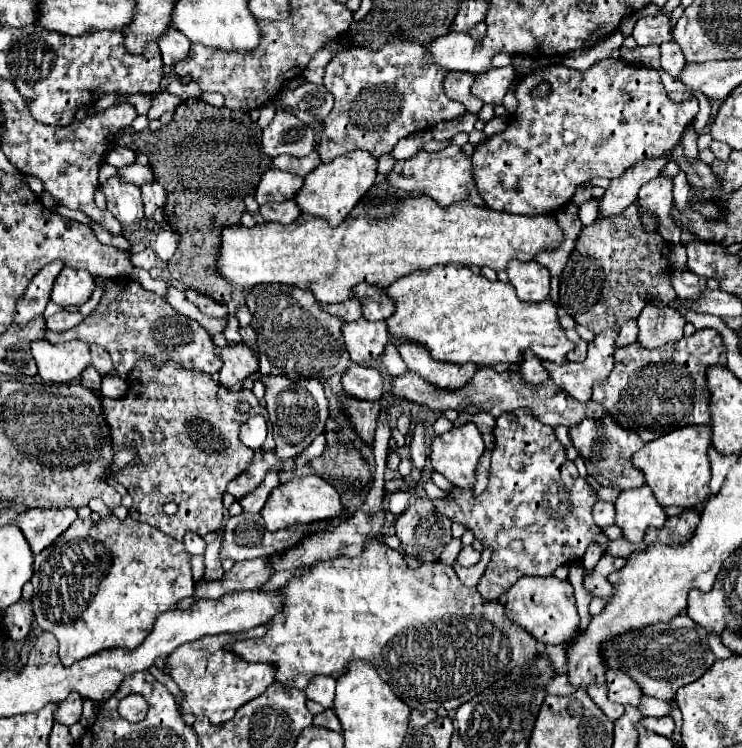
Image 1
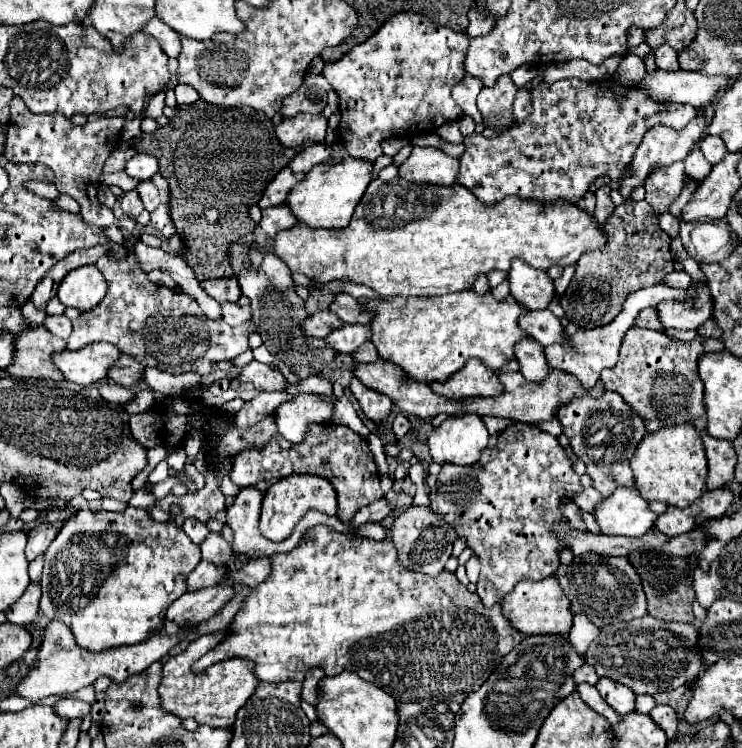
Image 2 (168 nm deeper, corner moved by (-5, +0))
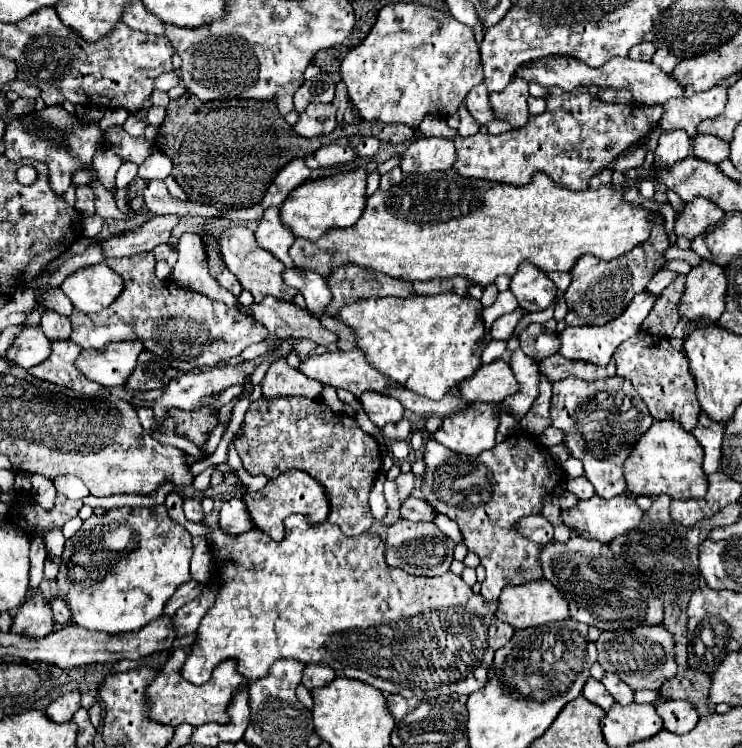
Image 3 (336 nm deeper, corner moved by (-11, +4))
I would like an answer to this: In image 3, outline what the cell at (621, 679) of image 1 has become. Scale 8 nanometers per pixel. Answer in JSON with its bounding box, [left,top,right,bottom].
[602,672,634,706]

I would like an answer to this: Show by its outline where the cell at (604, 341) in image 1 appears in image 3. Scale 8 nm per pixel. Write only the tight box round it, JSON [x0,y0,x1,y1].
[558,290,658,368]

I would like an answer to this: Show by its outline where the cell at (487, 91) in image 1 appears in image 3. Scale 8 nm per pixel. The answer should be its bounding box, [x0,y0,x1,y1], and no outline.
[490,76,528,128]

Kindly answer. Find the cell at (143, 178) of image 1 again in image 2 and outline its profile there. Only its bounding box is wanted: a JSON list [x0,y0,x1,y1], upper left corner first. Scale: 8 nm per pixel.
[102,172,138,192]

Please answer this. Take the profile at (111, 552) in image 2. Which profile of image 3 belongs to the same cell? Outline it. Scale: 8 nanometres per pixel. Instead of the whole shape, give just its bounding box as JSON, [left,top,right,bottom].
[56,504,192,634]

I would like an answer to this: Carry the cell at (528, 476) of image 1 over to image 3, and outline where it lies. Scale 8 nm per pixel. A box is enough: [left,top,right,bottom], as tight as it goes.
[422,432,566,600]

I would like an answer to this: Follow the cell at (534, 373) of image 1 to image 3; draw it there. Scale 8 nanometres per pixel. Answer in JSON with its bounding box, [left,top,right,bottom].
[520,324,560,362]

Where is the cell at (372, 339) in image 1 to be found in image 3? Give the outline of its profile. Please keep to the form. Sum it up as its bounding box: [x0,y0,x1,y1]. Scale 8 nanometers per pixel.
[244,296,338,346]

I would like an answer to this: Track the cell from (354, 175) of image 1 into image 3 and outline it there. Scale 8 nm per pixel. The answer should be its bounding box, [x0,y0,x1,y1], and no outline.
[280,168,366,240]

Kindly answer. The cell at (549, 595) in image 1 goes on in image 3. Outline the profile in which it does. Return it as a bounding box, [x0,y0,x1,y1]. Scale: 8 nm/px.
[496,580,570,630]

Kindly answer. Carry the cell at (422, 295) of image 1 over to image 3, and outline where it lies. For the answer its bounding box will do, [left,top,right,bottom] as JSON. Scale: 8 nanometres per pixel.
[338,292,486,400]

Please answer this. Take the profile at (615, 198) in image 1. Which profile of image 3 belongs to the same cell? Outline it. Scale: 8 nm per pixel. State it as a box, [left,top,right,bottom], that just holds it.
[660,86,726,138]

